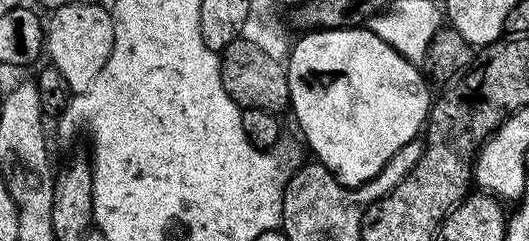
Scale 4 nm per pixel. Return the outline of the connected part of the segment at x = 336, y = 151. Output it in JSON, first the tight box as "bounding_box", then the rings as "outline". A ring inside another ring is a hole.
{"bounding_box":[286,27,432,189],"outline":[[[367,27],[359,28],[329,28],[316,29],[307,32],[297,44],[294,43],[288,55],[286,70],[288,73],[288,84],[290,85],[291,101],[289,103],[292,114],[312,149],[313,155],[329,172],[335,175],[336,179],[346,187],[353,189],[373,179],[388,163],[390,157],[409,143],[410,140],[417,138],[423,127],[427,124],[427,118],[431,112],[432,96],[426,85],[427,78],[418,71],[419,66],[407,60],[402,54],[393,49],[387,41],[382,40],[378,34]]]}

